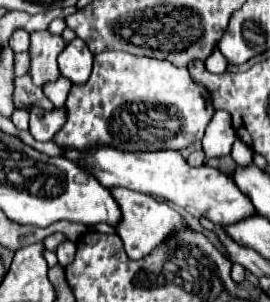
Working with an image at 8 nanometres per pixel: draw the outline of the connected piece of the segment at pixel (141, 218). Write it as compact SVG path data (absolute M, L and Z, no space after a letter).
M116 187L112 189L112 197L122 211L122 219L118 221L118 225L114 225L114 229L116 229L116 235L122 239L124 251L130 259L146 257L160 241L164 241L164 237L168 237L168 233L182 229L182 215L176 209L168 207L166 203L156 201L150 195Z

